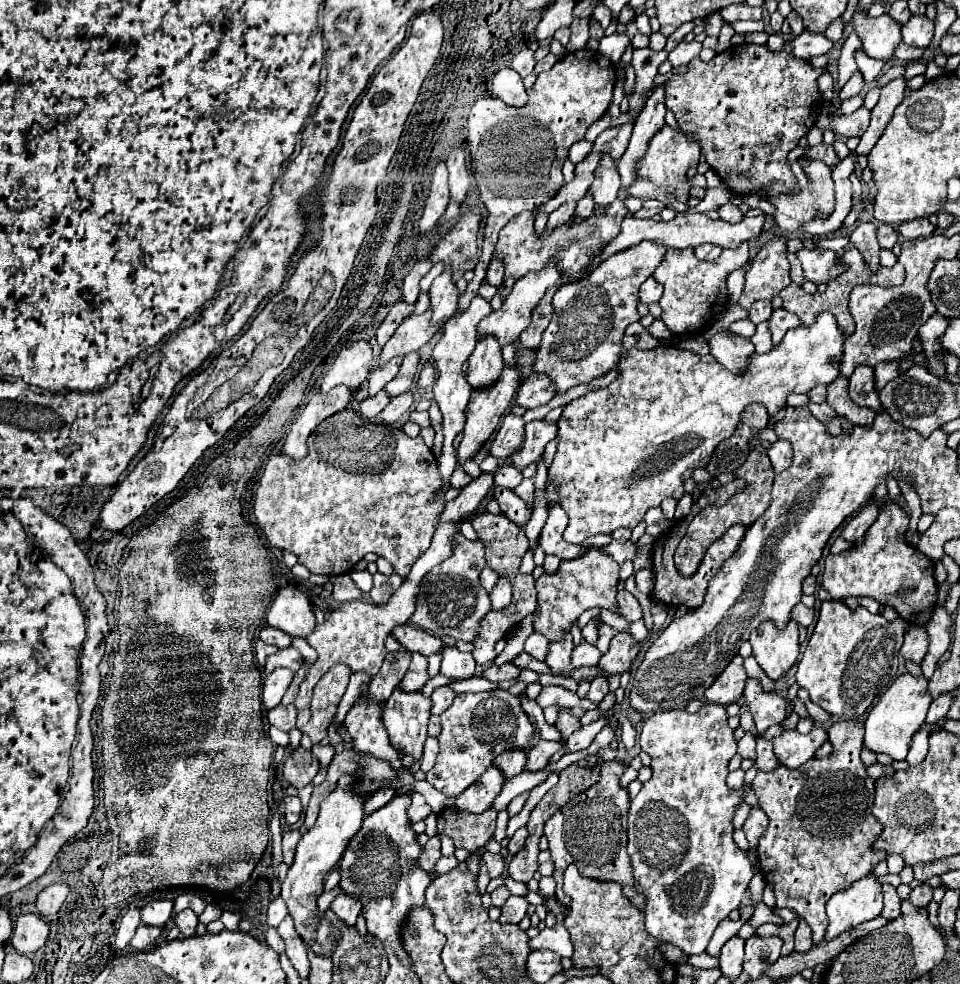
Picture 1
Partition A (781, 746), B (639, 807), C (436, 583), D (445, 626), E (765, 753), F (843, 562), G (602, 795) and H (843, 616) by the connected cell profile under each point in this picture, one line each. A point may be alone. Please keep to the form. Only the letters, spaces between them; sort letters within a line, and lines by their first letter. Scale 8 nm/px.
A
B
C D
E
F
G
H

